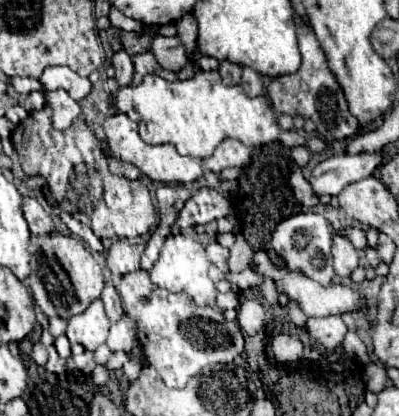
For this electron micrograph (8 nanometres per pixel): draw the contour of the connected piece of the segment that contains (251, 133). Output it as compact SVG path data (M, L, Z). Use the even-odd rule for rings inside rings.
M196 72L190 80L166 82L146 74L138 86L124 86L116 92L116 108L140 126L148 144L172 144L180 154L208 158L224 138L238 138L246 146L262 146L282 140L286 146L302 146L306 140L296 132L284 132L274 120L266 96L248 98L240 86L224 86L218 72Z

